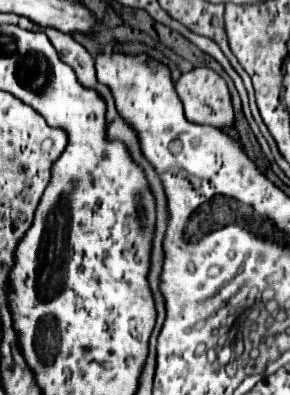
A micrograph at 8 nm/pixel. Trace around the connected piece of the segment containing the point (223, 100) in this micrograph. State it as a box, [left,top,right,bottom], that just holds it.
[176,67,234,127]

